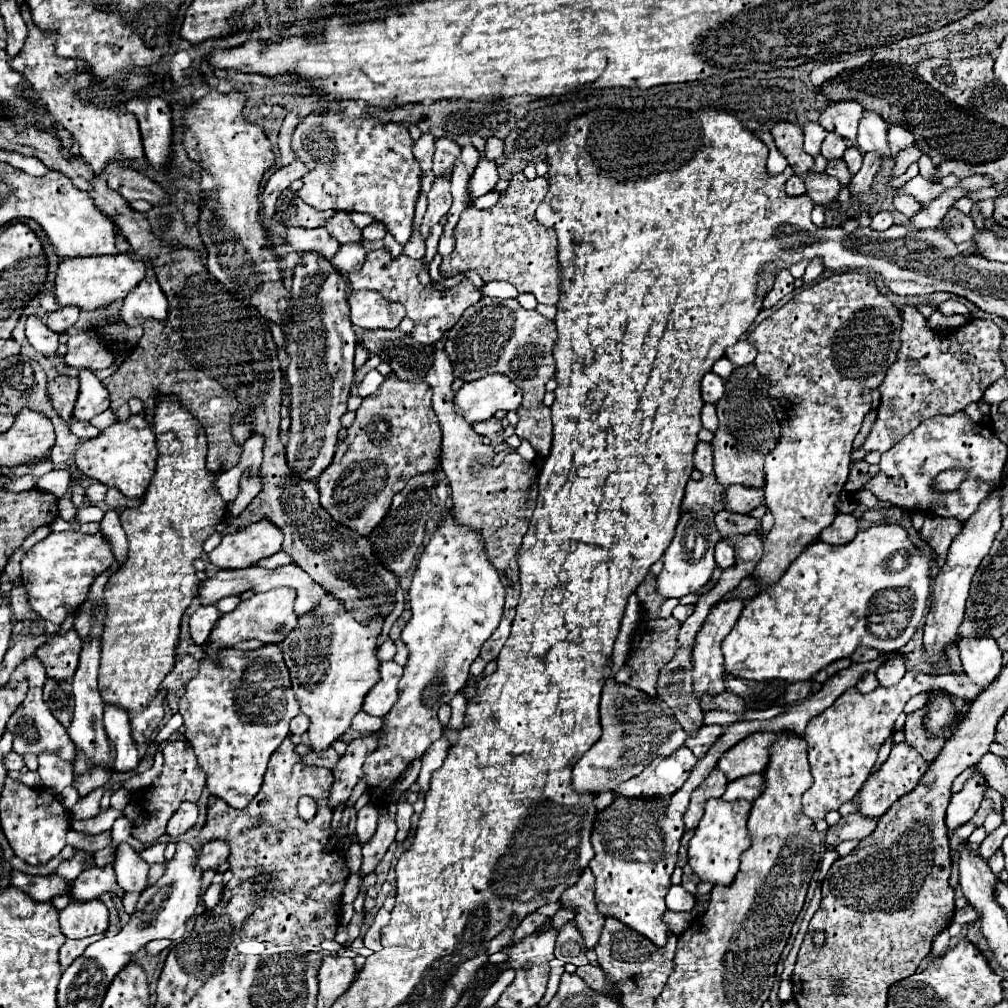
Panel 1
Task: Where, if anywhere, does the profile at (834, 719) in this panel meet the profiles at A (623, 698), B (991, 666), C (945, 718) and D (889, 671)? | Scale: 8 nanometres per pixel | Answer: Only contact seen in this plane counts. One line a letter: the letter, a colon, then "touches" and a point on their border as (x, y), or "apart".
A: apart
B: touches (973, 683)
C: touches (938, 689)
D: touches (896, 683)

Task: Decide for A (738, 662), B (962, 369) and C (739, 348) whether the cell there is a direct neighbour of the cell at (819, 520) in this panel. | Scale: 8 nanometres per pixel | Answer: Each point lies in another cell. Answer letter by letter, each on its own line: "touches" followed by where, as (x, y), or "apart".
A: touches (788, 567)
B: touches (898, 349)
C: touches (754, 348)

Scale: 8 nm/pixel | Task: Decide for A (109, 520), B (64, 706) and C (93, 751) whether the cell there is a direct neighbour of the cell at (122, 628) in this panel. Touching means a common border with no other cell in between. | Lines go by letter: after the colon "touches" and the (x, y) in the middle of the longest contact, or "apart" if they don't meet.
A: touches (125, 539)
B: apart
C: touches (98, 673)

